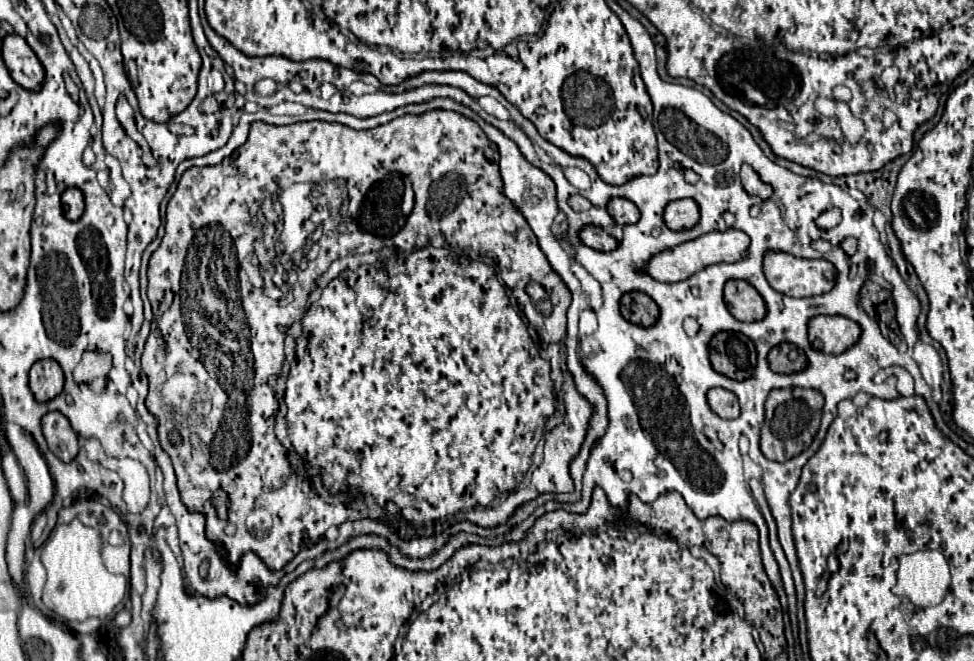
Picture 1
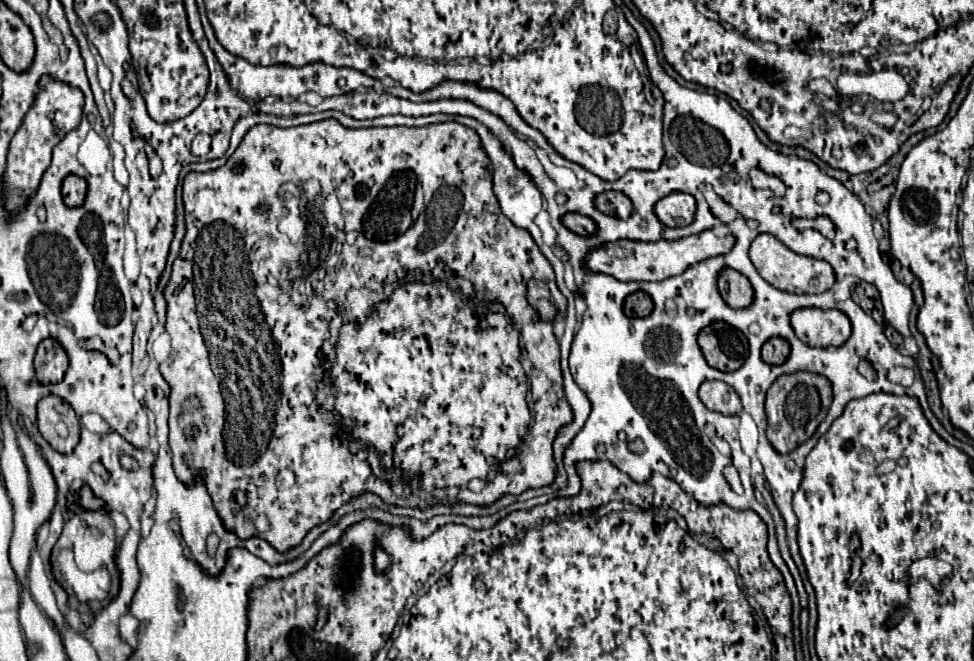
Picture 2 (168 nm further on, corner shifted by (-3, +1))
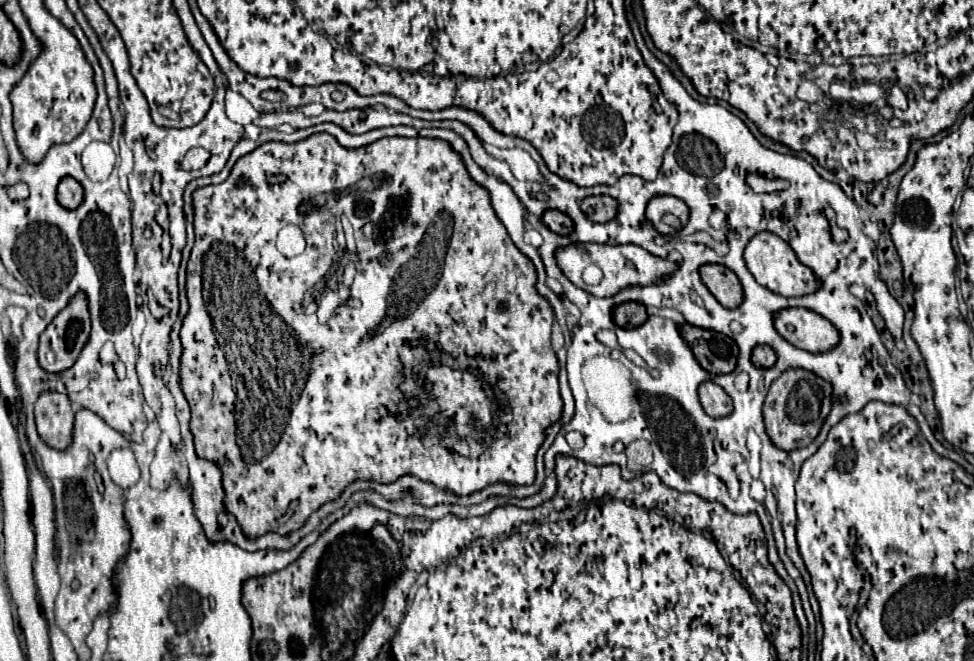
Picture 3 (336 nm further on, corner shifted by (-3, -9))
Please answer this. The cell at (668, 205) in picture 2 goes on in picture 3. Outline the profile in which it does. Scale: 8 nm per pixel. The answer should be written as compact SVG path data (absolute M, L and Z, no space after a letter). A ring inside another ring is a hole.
M656 195L646 205L646 217L662 235L670 235L676 231L674 227L662 223L664 213L674 213L682 221L682 225L688 223L688 207L682 199L672 197L672 195Z

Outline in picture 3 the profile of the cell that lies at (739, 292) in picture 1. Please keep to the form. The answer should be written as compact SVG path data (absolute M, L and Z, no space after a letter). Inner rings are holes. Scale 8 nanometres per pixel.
M706 263L698 271L702 283L724 307L734 309L742 303L742 285L732 269L718 263Z

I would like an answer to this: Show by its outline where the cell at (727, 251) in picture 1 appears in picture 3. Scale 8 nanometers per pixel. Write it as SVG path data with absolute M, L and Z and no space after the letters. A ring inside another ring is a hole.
M570 243L566 247L556 249L556 263L562 269L562 273L580 289L596 295L596 297L612 297L616 295L620 289L630 287L630 285L650 285L650 283L658 283L664 275L672 273L678 263L670 263L668 259L660 259L650 255L648 251L644 251L638 245L598 245L598 243ZM588 265L598 265L604 273L604 279L590 287L582 281L582 271Z

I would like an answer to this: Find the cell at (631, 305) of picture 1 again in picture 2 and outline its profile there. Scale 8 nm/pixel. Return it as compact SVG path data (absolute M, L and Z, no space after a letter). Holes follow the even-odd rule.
M644 291L632 293L630 297L624 299L624 313L628 317L648 317L652 309L654 309L654 303Z

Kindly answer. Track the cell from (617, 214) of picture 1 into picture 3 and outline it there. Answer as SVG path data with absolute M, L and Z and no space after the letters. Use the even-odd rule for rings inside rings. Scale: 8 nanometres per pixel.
M598 195L598 197L586 197L586 199L580 203L580 209L582 209L582 213L584 213L590 221L606 223L606 221L610 221L610 219L616 215L618 203L616 203L616 199L612 199L612 197Z

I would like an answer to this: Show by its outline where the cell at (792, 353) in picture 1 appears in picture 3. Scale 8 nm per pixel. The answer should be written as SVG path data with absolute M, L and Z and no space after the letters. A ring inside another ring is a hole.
M758 345L754 351L752 351L752 363L756 367L772 367L776 363L776 353L768 347L768 345Z

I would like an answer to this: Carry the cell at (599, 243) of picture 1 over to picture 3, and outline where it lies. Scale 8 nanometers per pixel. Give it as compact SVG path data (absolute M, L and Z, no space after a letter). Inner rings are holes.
M544 211L544 215L540 219L548 229L552 229L558 235L570 235L574 229L574 223L570 221L570 217L560 211Z

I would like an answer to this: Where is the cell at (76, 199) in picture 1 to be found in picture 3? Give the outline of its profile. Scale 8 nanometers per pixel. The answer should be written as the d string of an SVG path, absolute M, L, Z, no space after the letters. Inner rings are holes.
M64 177L60 181L60 185L58 185L58 201L60 201L62 207L76 209L82 203L82 197L84 197L84 189L76 179Z

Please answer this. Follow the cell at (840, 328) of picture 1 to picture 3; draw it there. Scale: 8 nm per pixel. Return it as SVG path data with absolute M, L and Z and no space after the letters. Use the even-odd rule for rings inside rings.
M800 307L778 311L774 315L774 327L788 343L810 353L824 353L840 341L840 333L828 319Z

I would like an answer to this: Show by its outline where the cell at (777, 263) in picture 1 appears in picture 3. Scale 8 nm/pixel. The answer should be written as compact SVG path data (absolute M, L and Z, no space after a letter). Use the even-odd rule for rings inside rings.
M760 231L748 241L748 245L744 249L744 261L748 265L748 271L754 275L754 279L762 287L766 287L778 295L800 297L800 295L808 295L808 293L816 291L820 287L820 281L816 279L812 269L802 265L798 261L796 253L792 251L792 247L784 239L780 239L778 235L770 233L770 231Z

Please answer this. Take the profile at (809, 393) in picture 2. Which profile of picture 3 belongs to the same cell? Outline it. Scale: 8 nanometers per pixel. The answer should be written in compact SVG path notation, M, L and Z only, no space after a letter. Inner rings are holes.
M806 369L784 371L770 385L770 391L764 401L764 423L772 443L784 451L808 447L816 439L826 415L830 413L830 395L832 385L818 377L816 373Z

